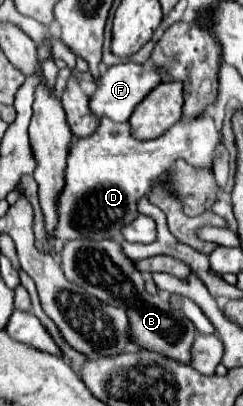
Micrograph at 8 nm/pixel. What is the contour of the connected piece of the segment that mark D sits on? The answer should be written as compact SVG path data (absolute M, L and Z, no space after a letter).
M202 112L196 118L180 118L166 134L154 140L134 140L128 122L112 122L102 118L102 132L90 138L77 139L68 154L66 186L58 198L58 228L60 242L90 238L106 240L120 238L122 224L130 224L138 216L136 202L150 190L152 180L174 166L178 158L190 158L190 166L212 170L218 156L220 130L210 114Z

